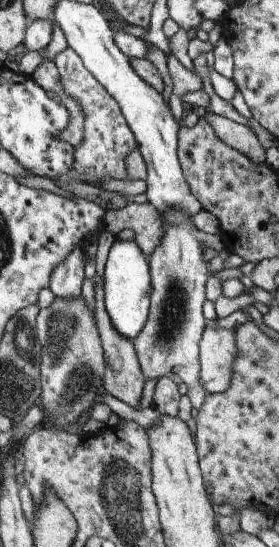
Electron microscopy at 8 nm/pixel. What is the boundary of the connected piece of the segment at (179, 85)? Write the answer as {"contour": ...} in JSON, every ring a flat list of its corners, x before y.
{"contour":[[172,54,168,55,166,65,173,82,173,91,168,103,174,119,181,122,183,118,182,97,187,93,203,89,202,80,196,71,187,70]]}

